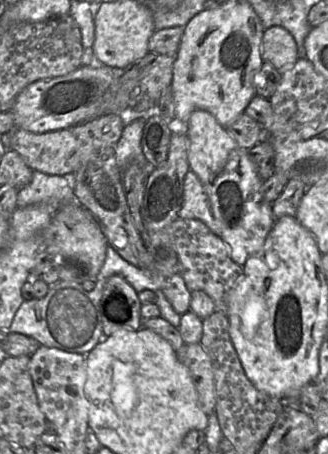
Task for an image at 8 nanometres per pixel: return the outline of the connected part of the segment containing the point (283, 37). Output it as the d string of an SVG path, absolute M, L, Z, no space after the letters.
M277 25L264 30L261 55L263 61L269 62L281 73L291 69L299 59L294 37Z

